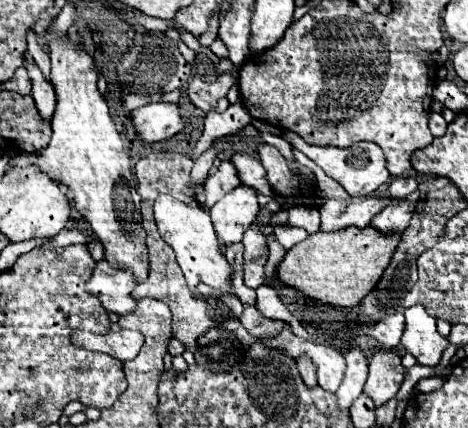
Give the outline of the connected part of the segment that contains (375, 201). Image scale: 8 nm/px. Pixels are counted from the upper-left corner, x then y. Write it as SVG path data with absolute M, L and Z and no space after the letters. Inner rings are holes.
M363 198L363 200L353 200L353 202L345 202L345 200L327 200L321 206L321 230L325 232L335 232L335 230L343 230L349 226L357 226L357 228L365 228L371 218L375 214L379 214L385 208L385 198Z

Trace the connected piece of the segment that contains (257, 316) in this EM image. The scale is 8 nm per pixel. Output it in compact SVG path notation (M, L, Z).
M245 306L241 314L241 324L253 338L273 338L279 334L279 328L283 328L281 320L271 320L263 316L255 306Z

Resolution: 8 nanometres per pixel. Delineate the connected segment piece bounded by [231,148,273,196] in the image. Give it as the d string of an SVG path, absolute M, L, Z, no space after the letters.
M239 148L233 150L233 156L231 156L237 172L239 172L239 178L243 184L255 188L259 194L265 194L265 196L273 196L273 188L271 184L267 182L267 176L265 176L265 168L259 160L255 158L249 158L249 154L241 152Z

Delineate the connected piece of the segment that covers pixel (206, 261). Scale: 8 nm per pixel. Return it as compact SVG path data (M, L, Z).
M159 196L155 202L155 222L159 226L161 238L173 248L177 262L187 278L189 284L209 284L223 294L233 294L231 292L231 276L233 276L233 266L227 262L223 250L219 248L219 238L213 230L211 216L207 210L187 206L183 202L177 202L173 196Z

